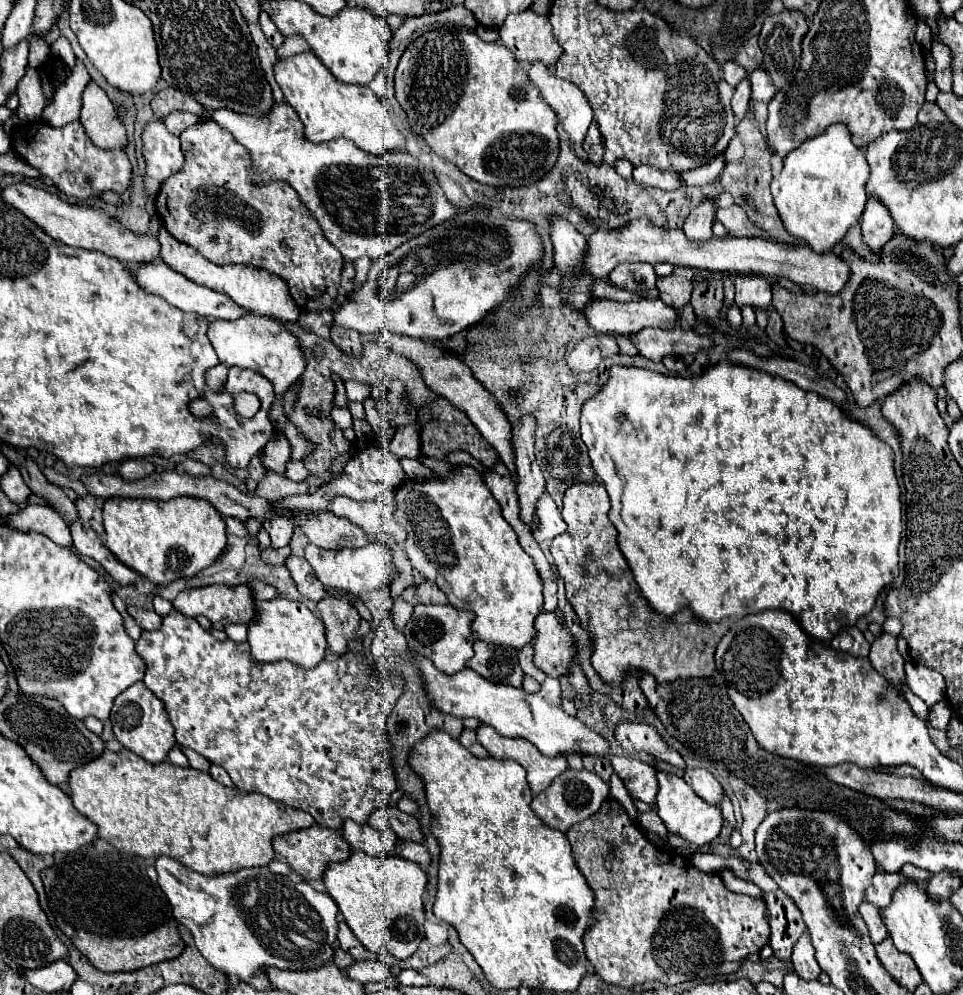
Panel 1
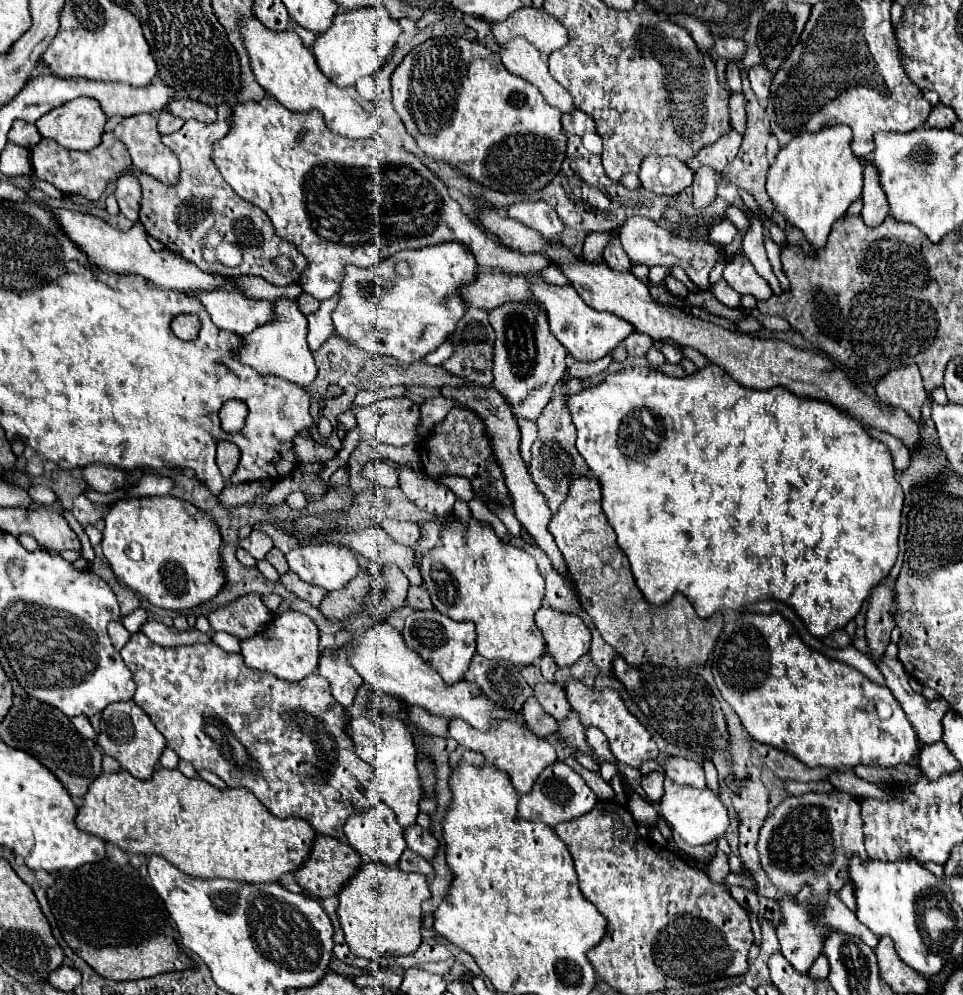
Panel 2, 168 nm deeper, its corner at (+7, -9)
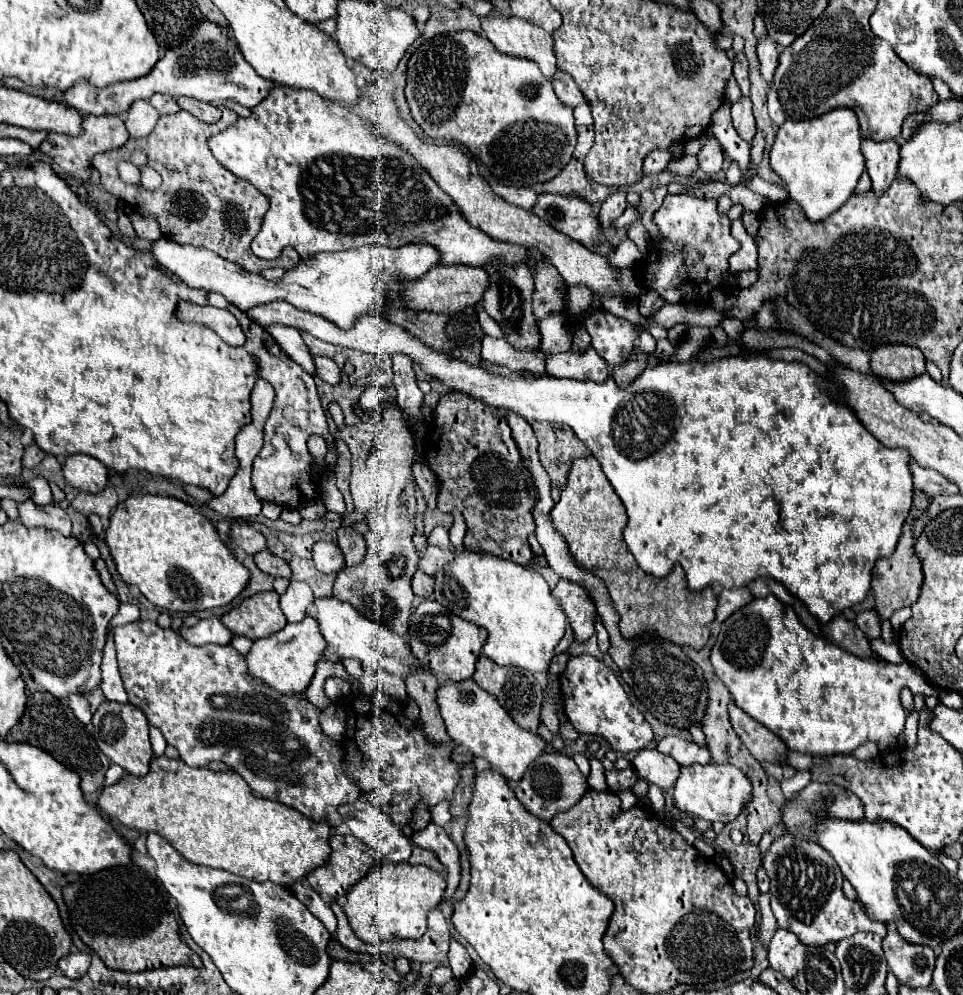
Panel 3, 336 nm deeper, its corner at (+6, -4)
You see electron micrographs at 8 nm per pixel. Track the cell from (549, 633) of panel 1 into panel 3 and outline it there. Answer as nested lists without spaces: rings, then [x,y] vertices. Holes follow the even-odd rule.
[[[560,578],[556,588],[552,590],[552,596],[560,600],[560,604],[570,620],[570,626],[576,634],[576,640],[580,640],[580,642],[588,640],[596,632],[594,624],[598,618],[596,606],[594,606],[592,598],[588,598],[588,592],[582,586],[576,586],[576,582],[568,582],[568,580]]]

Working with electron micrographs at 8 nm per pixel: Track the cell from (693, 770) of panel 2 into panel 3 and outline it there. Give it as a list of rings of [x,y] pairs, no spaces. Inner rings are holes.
[[[664,736],[658,742],[656,750],[662,754],[670,754],[682,766],[690,766],[696,762],[700,762],[700,764],[710,762],[708,746],[698,746],[696,742],[680,738],[680,736]]]

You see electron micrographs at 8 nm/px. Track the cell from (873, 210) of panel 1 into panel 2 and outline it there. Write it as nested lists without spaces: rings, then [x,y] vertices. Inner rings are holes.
[[[865,163],[863,173],[865,173],[865,185],[863,185],[863,195],[861,195],[863,199],[861,219],[867,227],[877,227],[889,215],[889,203],[879,185],[875,167],[871,163]]]

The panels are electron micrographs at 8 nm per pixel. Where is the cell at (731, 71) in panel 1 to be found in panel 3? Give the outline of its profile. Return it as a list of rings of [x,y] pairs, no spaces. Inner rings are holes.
[[[740,52],[736,54],[734,58],[734,78],[738,80],[740,88],[742,88],[742,94],[748,96],[748,90],[750,90],[750,80],[748,80],[748,60],[746,56]]]

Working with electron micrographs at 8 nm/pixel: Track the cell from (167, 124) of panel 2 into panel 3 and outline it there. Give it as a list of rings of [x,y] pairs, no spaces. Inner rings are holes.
[[[152,94],[152,98],[148,100],[160,114],[176,114],[180,110],[180,106],[176,104],[174,98],[168,98],[168,94]]]

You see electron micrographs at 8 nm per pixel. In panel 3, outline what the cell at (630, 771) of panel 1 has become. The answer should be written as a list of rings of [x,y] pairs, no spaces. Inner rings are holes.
[[[652,750],[638,752],[632,766],[642,780],[646,780],[648,784],[658,784],[664,790],[672,788],[676,778],[680,776],[680,764],[676,764],[674,758]]]

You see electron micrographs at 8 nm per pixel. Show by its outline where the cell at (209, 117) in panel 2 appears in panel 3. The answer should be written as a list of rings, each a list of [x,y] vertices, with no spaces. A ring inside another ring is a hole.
[[[194,100],[194,116],[198,116],[198,120],[202,120],[202,122],[214,124],[214,122],[220,120],[222,112],[220,112],[216,106],[208,104],[208,102],[200,102],[200,100],[196,102],[196,100]]]

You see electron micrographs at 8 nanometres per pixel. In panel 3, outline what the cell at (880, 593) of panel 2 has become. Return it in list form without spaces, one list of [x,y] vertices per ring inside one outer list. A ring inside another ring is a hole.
[[[914,492],[914,502],[912,502],[912,510],[904,522],[904,528],[902,528],[902,536],[896,544],[896,550],[892,556],[888,558],[880,558],[876,562],[876,570],[874,570],[874,580],[872,580],[872,590],[874,590],[874,596],[876,596],[876,610],[880,614],[882,620],[890,618],[894,610],[898,608],[904,608],[904,606],[912,606],[916,600],[918,600],[918,594],[920,594],[920,584],[922,584],[922,566],[920,566],[920,558],[916,558],[914,554],[914,538],[912,538],[912,528],[916,524],[916,520],[926,512],[930,504],[930,498],[924,494],[924,492]]]

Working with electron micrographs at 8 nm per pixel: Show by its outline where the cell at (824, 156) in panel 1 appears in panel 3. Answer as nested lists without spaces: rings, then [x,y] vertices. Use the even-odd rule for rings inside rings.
[[[830,110],[828,114],[800,120],[800,122],[784,122],[784,126],[778,128],[778,134],[774,138],[774,146],[770,150],[770,166],[780,176],[782,184],[786,186],[790,198],[798,202],[806,216],[812,222],[822,222],[826,216],[834,214],[852,194],[858,184],[860,174],[864,172],[864,154],[860,150],[860,126],[854,110]]]

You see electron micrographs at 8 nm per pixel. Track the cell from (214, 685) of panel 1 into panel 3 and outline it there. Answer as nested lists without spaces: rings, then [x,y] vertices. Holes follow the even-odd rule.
[[[130,622],[112,630],[116,644],[118,670],[128,692],[130,704],[138,706],[148,722],[156,726],[166,742],[174,746],[188,766],[208,766],[218,760],[238,772],[250,788],[264,798],[288,804],[312,820],[326,820],[336,828],[342,818],[338,806],[354,802],[362,794],[354,782],[344,778],[340,742],[326,738],[320,730],[320,710],[304,694],[280,694],[262,680],[252,678],[246,660],[230,644],[194,646],[172,628],[160,628],[156,622]]]

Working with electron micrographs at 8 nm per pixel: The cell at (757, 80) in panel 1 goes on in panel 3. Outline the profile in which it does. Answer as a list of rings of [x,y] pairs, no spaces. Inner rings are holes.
[[[762,38],[758,42],[758,60],[760,60],[760,72],[766,82],[772,82],[774,70],[778,66],[778,56],[780,56],[780,46],[776,46],[774,38]]]

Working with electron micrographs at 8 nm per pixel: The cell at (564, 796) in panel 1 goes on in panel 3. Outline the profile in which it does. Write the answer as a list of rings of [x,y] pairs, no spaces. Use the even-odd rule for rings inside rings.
[[[544,752],[540,754],[524,772],[522,780],[516,784],[514,792],[516,798],[526,806],[528,812],[538,816],[544,822],[550,822],[558,812],[564,812],[572,808],[588,790],[586,776],[578,770],[576,762],[570,756],[564,756],[560,752]]]

